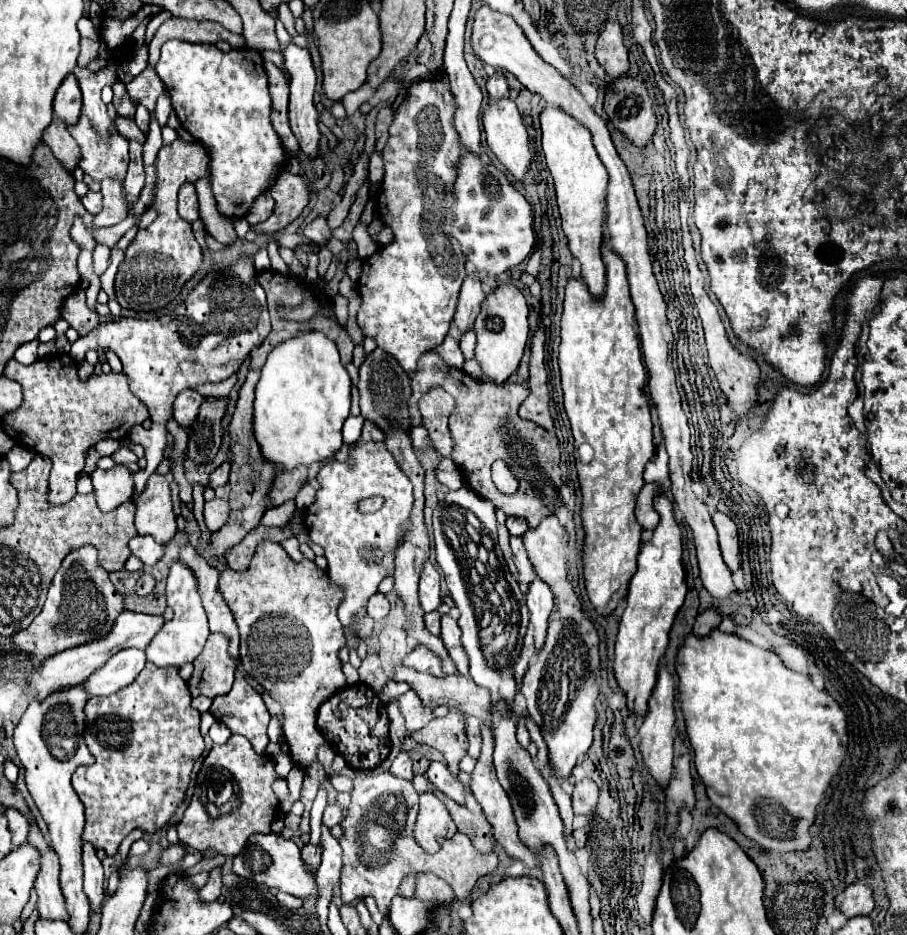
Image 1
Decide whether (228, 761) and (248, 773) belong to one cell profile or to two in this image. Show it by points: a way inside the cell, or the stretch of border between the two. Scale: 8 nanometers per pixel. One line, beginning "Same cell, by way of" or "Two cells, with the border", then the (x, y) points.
Same cell, by way of (235, 767)

